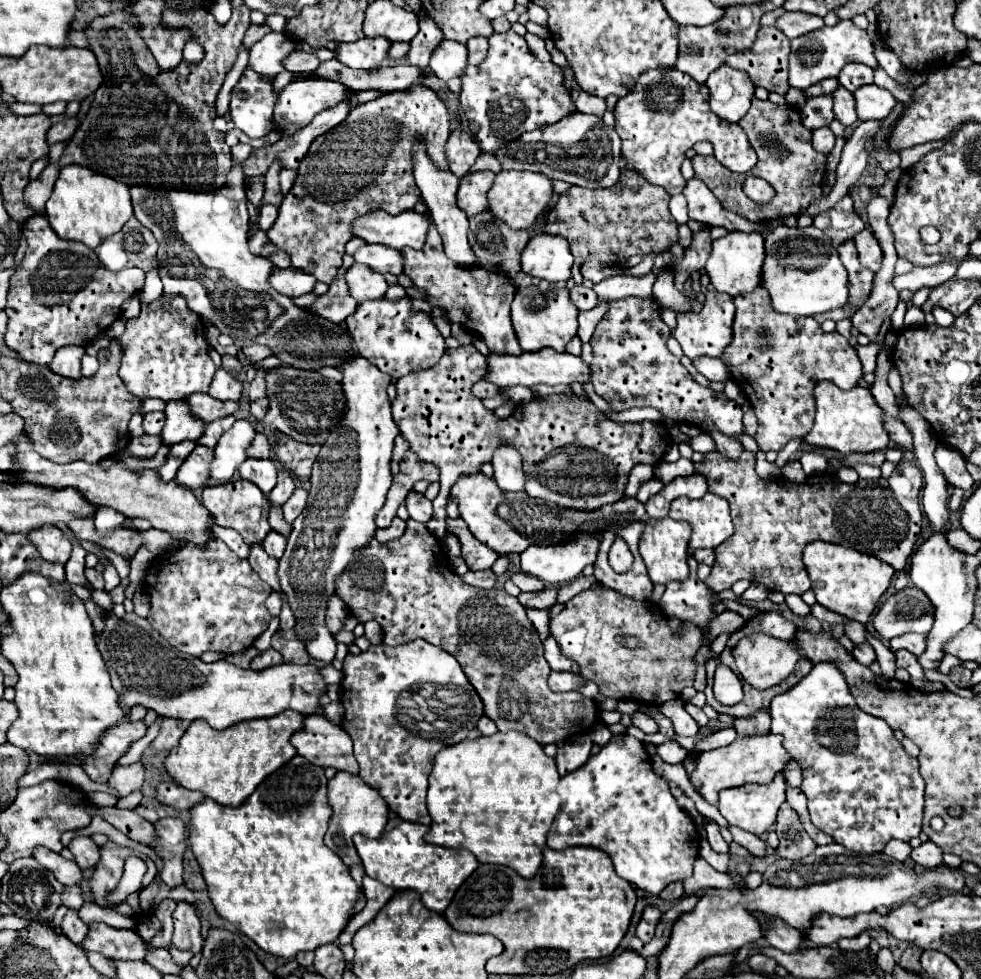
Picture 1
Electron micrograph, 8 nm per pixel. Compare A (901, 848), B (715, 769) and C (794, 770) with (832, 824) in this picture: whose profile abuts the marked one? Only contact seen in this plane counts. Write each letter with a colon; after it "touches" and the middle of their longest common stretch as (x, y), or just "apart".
A: touches (895, 838)
B: touches (783, 743)
C: touches (801, 770)

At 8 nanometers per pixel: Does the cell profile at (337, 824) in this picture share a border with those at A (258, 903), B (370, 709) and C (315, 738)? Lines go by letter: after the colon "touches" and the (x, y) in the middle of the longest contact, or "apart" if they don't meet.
A: touches (328, 823)
B: touches (377, 790)
C: touches (348, 771)

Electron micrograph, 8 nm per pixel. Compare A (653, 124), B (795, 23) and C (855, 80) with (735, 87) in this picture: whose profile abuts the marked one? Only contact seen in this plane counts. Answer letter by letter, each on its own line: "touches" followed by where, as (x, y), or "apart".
A: touches (713, 111)
B: apart
C: apart

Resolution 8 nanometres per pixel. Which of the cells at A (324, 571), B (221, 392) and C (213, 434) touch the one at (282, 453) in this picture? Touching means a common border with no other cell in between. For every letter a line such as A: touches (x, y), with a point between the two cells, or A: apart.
A: touches (311, 467)
B: apart
C: apart

